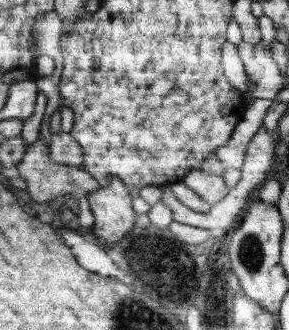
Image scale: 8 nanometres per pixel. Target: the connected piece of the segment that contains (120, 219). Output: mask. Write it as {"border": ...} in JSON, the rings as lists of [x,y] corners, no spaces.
{"border":[[[117,176],[108,187],[86,196],[92,215],[96,219],[90,230],[105,244],[116,244],[133,229],[137,215],[131,204],[130,188]]]}

